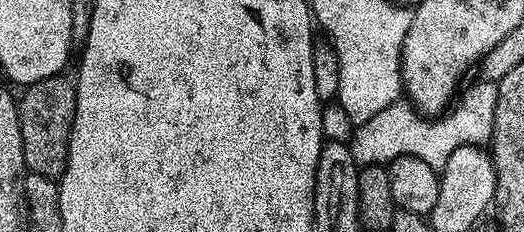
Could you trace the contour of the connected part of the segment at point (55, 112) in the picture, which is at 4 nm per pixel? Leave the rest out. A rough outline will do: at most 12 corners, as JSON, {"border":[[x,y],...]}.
{"border":[[66,75],[18,97],[27,171],[55,180],[67,165],[75,84]]}

